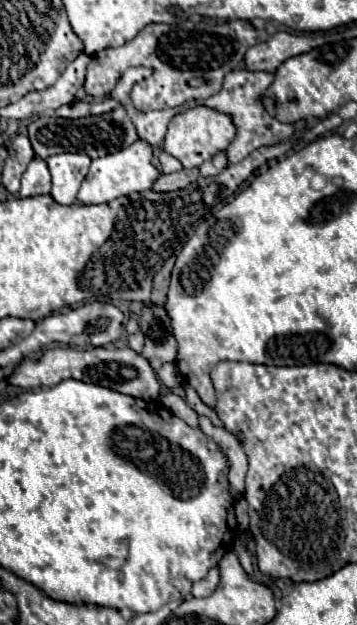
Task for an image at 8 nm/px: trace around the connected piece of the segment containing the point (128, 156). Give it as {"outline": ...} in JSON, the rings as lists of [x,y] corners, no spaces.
{"outline":[[[137,140],[129,148],[123,148],[115,154],[107,154],[103,158],[95,158],[91,162],[89,174],[85,176],[81,190],[77,194],[77,202],[81,204],[101,204],[115,200],[119,196],[131,194],[131,192],[143,192],[153,186],[153,182],[161,176],[159,164],[153,160],[153,148],[145,140]]]}

